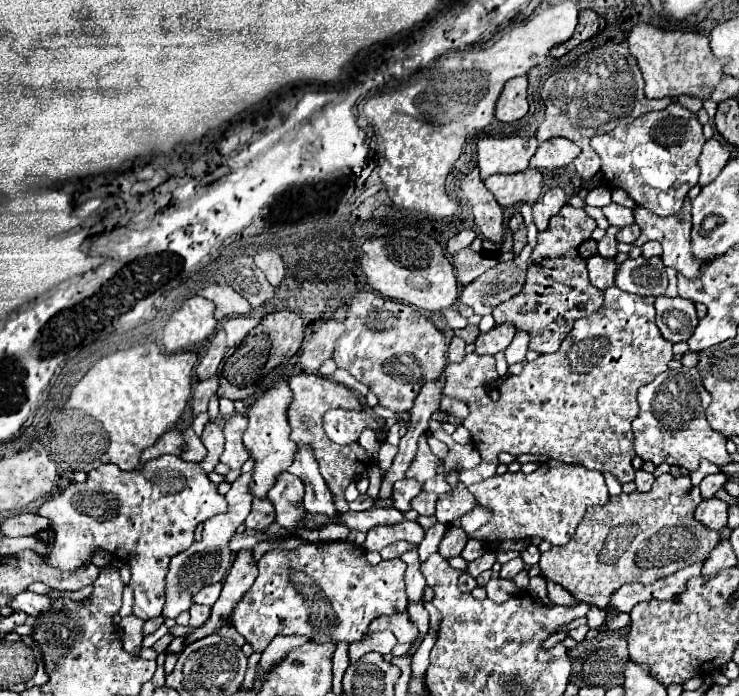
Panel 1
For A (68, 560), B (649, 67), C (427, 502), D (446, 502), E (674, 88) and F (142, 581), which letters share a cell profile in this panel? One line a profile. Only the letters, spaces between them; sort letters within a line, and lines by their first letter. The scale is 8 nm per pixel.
A F
B E
C
D

